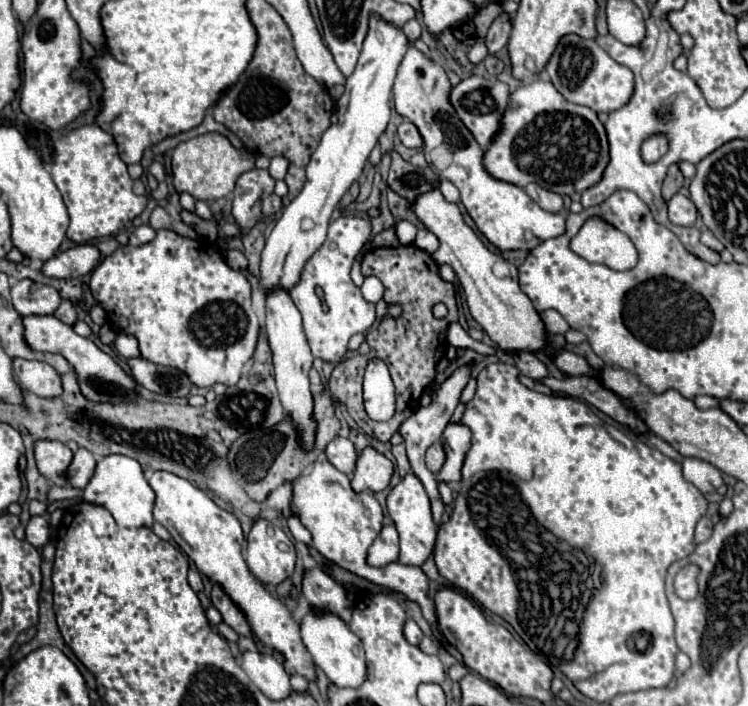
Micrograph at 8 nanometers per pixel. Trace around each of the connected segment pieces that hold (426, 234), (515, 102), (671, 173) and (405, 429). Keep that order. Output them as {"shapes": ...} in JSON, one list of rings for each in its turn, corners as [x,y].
{"shapes":[[[[420,227],[418,235],[416,235],[416,241],[414,241],[416,247],[428,251],[428,253],[434,253],[438,249],[438,239],[434,233],[430,233],[426,227]]],[[[536,79],[530,85],[518,87],[510,95],[508,109],[500,119],[500,129],[496,131],[490,147],[484,151],[482,163],[488,175],[492,175],[498,181],[514,183],[518,187],[526,187],[528,183],[538,183],[540,187],[546,187],[548,191],[554,191],[558,195],[572,195],[572,193],[582,193],[592,185],[596,185],[604,175],[608,159],[610,159],[608,139],[598,115],[590,111],[590,107],[574,105],[562,99],[562,95],[558,95],[556,87],[550,81]]],[[[672,165],[672,167],[668,169],[668,175],[666,175],[664,185],[662,185],[662,197],[664,197],[664,201],[668,201],[672,195],[676,195],[676,193],[680,191],[682,183],[684,183],[682,173],[678,171],[676,165]]],[[[466,363],[462,367],[458,367],[444,383],[440,383],[440,389],[434,397],[434,403],[428,405],[428,407],[418,407],[418,411],[414,411],[400,427],[400,435],[404,437],[404,443],[406,443],[406,451],[408,451],[408,461],[410,461],[410,467],[412,467],[412,473],[422,481],[428,497],[430,497],[430,503],[432,503],[432,513],[434,513],[434,521],[440,523],[440,517],[444,513],[444,503],[440,499],[440,493],[438,493],[438,481],[436,481],[436,475],[430,473],[424,465],[424,453],[426,449],[436,443],[440,437],[442,437],[442,431],[444,427],[450,423],[450,417],[456,409],[456,405],[460,403],[460,395],[466,387],[466,383],[470,381],[470,373],[472,373],[472,363]]]]}

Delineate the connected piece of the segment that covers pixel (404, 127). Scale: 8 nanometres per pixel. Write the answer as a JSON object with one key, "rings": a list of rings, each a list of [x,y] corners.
{"rings":[[[404,121],[404,123],[398,127],[398,137],[400,137],[400,141],[402,141],[406,147],[410,147],[410,149],[422,149],[422,145],[424,145],[418,129],[416,129],[414,123],[410,123],[410,121]]]}

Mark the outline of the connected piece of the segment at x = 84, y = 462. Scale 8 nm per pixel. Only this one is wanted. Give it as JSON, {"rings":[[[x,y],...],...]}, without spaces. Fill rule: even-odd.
{"rings":[[[80,447],[80,449],[74,453],[74,459],[72,459],[72,463],[70,463],[68,471],[66,471],[68,483],[70,483],[72,487],[76,487],[76,489],[82,491],[82,489],[86,487],[86,483],[90,481],[92,473],[94,473],[94,467],[96,467],[96,461],[94,461],[92,453],[90,453],[88,449],[82,449],[82,447]]]}

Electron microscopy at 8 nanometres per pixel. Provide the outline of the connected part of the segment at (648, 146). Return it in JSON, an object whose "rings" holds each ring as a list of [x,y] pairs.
{"rings":[[[650,135],[650,139],[642,143],[642,159],[646,159],[646,163],[658,161],[666,151],[668,151],[666,135]]]}

